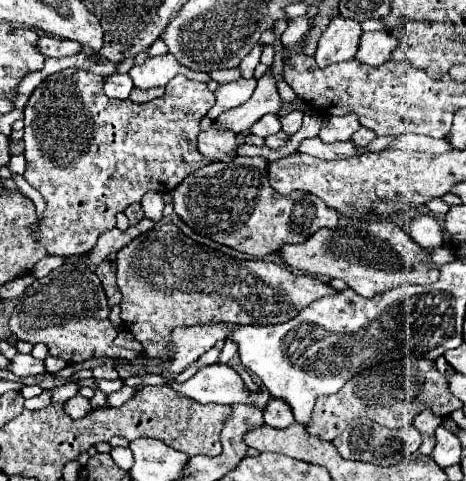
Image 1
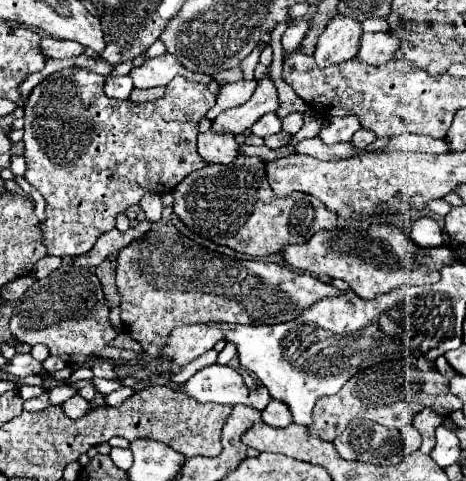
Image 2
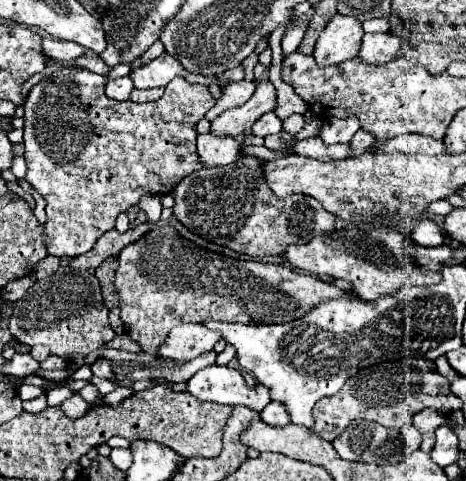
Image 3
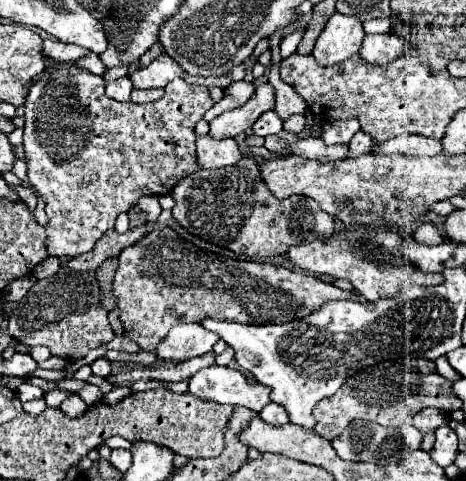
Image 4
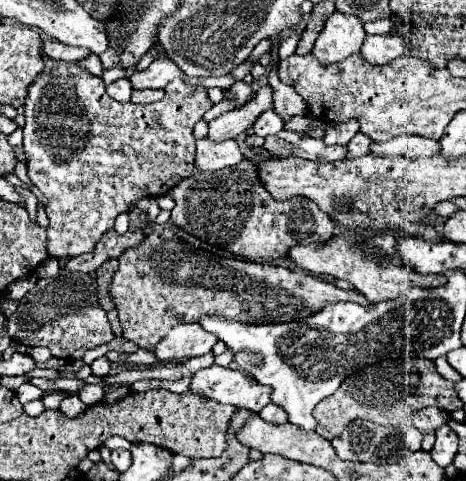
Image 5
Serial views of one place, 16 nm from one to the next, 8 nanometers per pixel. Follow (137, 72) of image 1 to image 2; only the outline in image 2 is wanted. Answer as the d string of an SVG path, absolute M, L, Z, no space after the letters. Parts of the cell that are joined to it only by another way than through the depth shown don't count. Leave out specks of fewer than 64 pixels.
M162 54L158 58L152 58L144 62L138 68L130 70L130 78L134 80L136 88L152 88L152 86L166 86L174 76L184 76L189 81L208 85L214 79L202 73L182 70L182 66L176 62L174 56Z

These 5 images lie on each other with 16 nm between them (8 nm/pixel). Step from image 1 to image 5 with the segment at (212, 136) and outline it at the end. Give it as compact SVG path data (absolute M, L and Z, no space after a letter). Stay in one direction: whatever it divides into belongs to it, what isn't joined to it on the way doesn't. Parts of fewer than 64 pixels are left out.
M196 140L196 168L200 172L216 172L222 168L232 168L242 162L244 154L236 140L224 140L212 144L212 140Z

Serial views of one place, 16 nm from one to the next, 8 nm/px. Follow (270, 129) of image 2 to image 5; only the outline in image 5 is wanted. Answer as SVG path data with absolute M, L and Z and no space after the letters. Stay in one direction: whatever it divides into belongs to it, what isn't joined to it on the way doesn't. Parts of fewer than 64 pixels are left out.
M264 110L258 120L254 122L254 132L258 136L270 136L284 128L284 120L274 110Z

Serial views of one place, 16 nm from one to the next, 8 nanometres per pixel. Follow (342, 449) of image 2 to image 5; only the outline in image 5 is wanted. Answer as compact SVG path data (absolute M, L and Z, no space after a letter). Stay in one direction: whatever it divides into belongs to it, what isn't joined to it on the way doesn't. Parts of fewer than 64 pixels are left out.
M356 420L350 422L344 432L330 440L340 460L356 460L356 462L374 462L374 464L392 464L402 460L404 456L420 450L422 434L414 428L414 424L400 424L400 426L380 426L374 422Z

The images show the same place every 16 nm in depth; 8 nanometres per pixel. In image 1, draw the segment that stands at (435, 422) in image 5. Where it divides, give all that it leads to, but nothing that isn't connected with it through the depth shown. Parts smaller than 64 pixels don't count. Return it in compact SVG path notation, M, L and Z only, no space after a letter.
M428 408L422 410L422 412L416 416L416 420L414 420L414 426L422 432L422 440L426 440L426 444L422 444L422 448L426 446L426 454L430 454L432 448L434 448L434 430L442 424L442 420L444 420L444 418L436 416L436 414L430 412Z

